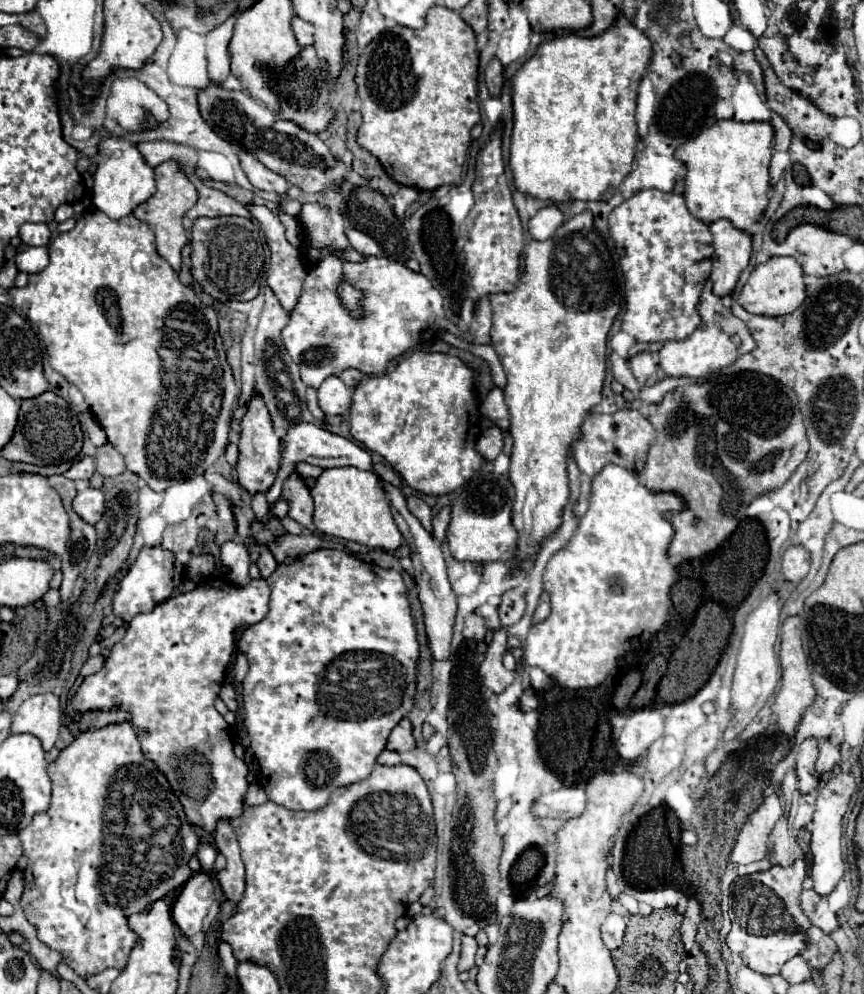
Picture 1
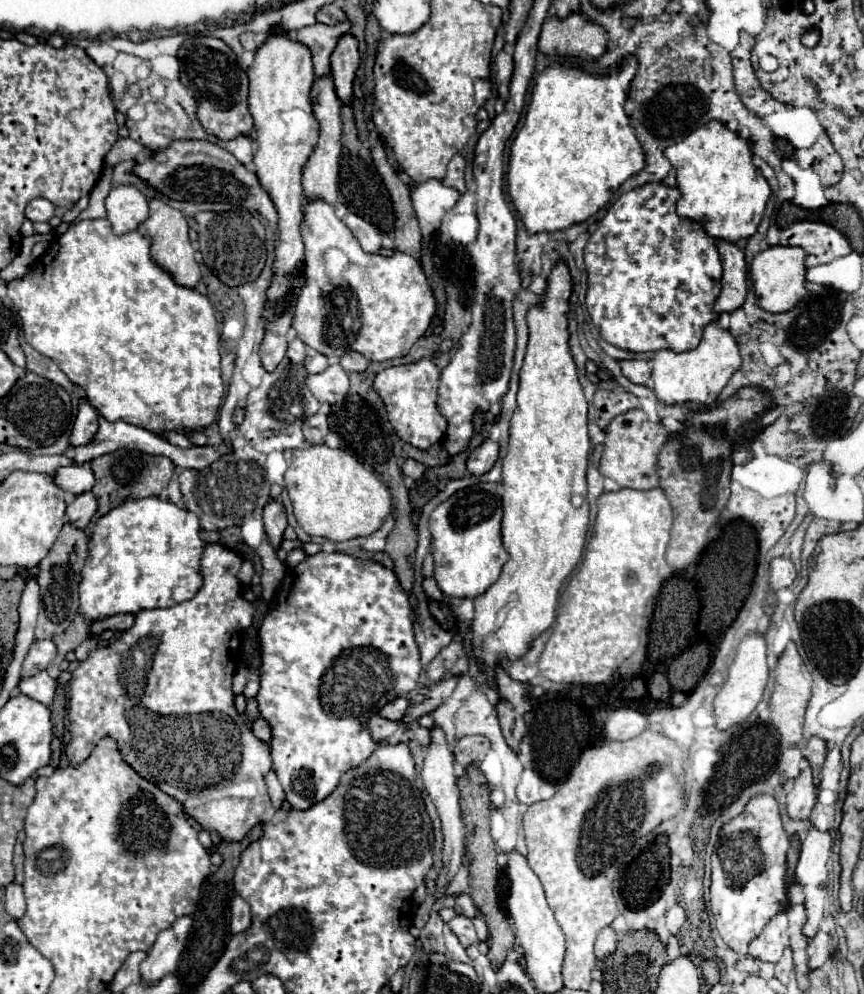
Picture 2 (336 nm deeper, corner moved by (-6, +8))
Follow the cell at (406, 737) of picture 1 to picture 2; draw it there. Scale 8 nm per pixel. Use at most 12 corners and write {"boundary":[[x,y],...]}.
{"boundary":[[405,697],[379,711],[379,715],[391,721],[399,721],[405,715],[409,701]]}

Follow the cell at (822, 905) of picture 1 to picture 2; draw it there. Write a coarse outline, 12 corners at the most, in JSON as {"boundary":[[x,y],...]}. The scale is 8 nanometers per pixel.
{"boundary":[[817,931],[807,945],[811,969],[833,955],[831,933]]}

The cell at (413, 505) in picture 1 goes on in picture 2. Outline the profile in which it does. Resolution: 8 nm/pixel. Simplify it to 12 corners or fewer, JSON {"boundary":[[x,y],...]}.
{"boundary":[[405,459],[401,469],[405,477],[419,481],[425,475],[425,465]]}

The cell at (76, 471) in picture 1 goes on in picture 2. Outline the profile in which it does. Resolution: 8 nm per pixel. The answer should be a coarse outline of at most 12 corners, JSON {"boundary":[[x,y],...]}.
{"boundary":[[79,403],[71,445],[89,445],[97,433],[97,409]]}

